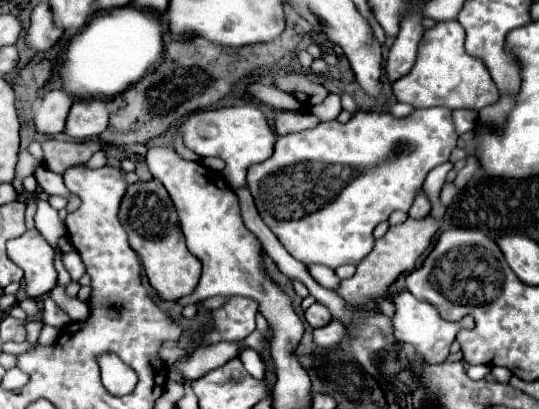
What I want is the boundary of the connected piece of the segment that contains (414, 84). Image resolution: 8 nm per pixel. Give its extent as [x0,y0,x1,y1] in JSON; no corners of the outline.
[393,21,499,111]

